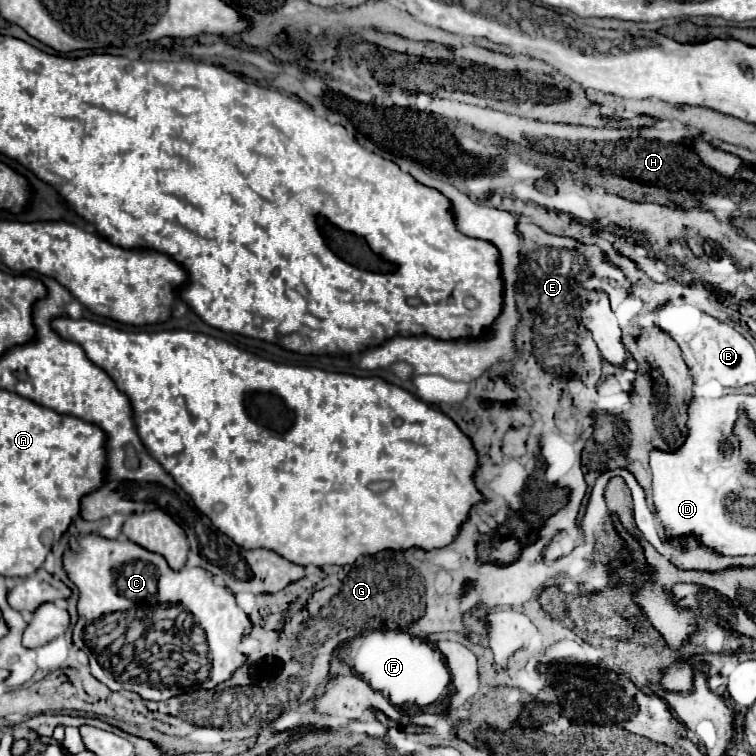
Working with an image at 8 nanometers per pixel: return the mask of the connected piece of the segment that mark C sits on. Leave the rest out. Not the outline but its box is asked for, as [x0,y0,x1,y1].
[63,534,251,700]

